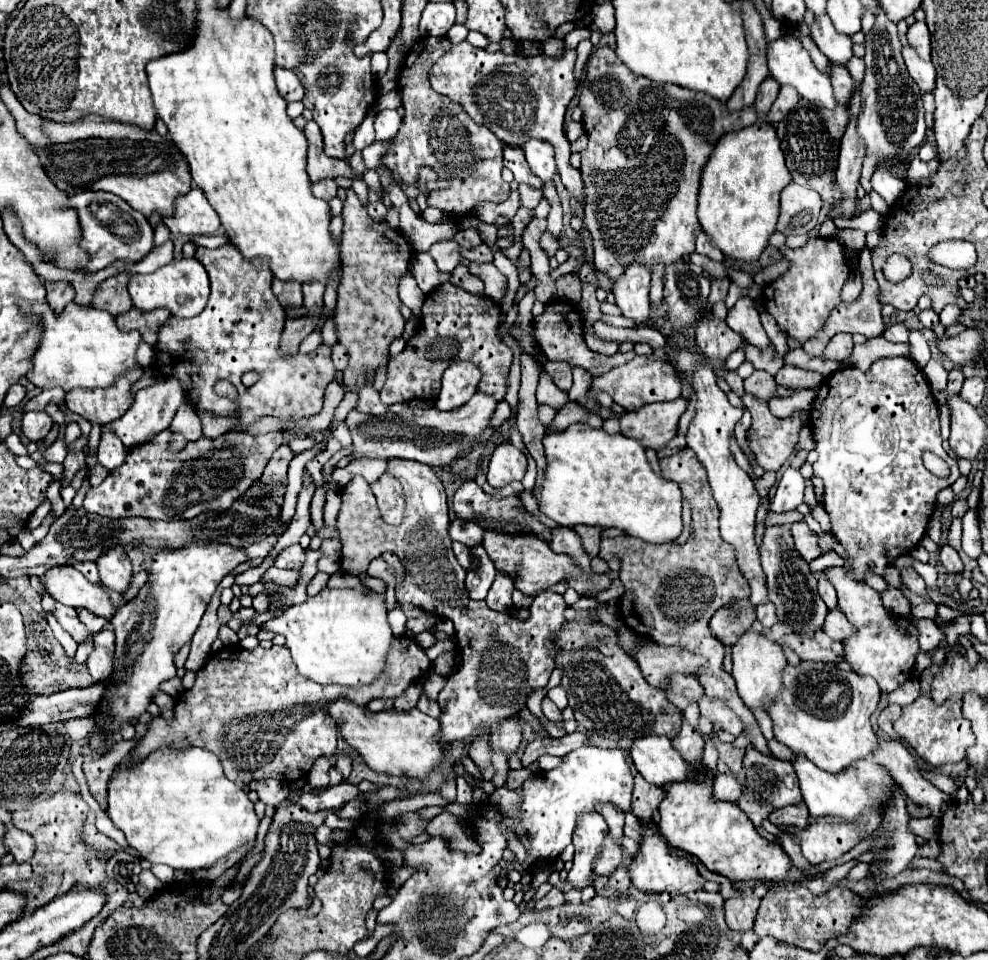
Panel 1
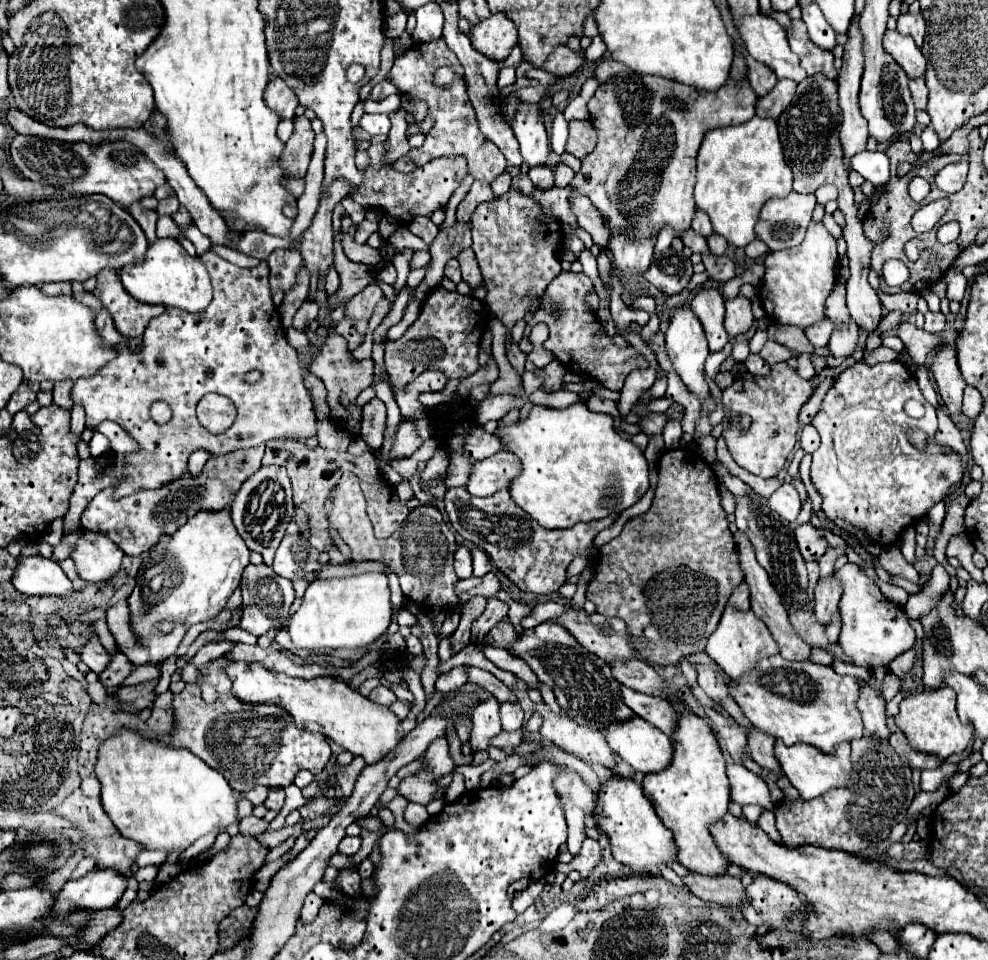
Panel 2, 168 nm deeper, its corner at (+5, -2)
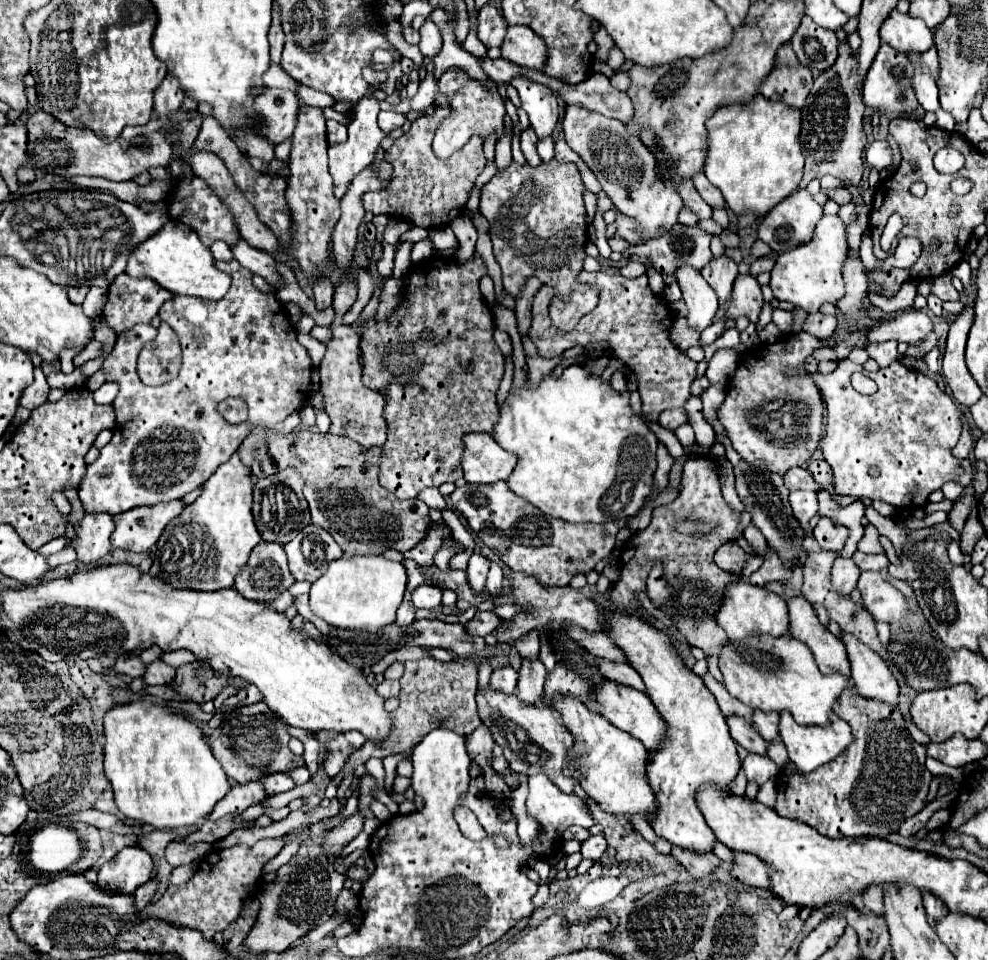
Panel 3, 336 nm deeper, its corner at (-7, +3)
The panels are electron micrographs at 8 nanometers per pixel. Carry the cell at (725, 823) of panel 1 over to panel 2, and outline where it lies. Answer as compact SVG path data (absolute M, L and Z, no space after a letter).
M683 705L675 707L675 711L679 721L673 733L673 761L663 771L645 775L643 789L663 825L673 831L677 861L685 869L703 875L727 873L729 861L721 855L709 833L709 825L727 813L727 805L731 801L729 781L725 775L725 757L721 755L717 737L713 735L707 719L697 717Z

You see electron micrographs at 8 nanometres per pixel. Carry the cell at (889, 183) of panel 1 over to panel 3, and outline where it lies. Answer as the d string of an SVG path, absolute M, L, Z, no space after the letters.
M875 140L865 150L865 160L875 170L887 170L893 166L893 150L887 140Z

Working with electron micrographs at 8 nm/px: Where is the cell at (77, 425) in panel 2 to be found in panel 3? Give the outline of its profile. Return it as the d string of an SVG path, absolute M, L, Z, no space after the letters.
M105 382L99 390L95 390L93 392L93 400L97 402L97 404L111 404L111 400L117 396L117 384L113 384L113 382Z

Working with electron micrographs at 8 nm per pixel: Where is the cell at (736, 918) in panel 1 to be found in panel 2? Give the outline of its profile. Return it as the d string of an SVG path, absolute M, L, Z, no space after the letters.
M689 873L683 877L683 883L687 889L709 903L717 903L721 907L739 907L741 909L741 899L745 899L745 889L739 881L739 877L731 875L701 875L701 873Z

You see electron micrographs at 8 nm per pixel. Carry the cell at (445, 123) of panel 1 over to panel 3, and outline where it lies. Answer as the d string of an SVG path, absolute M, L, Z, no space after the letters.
M465 70L461 72L467 76L467 80L461 86L461 90L457 90L457 94L451 98L451 116L437 128L437 134L433 140L433 152L437 158L449 158L455 150L467 144L471 136L481 136L483 140L487 140L489 136L497 136L497 140L503 138L505 106L497 92L497 84L491 78L487 78L483 84L477 78L469 76Z

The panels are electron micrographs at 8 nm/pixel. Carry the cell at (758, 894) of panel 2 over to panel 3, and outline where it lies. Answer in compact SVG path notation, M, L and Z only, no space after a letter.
M735 854L735 868L731 870L731 874L747 886L753 888L761 888L771 892L771 882L769 882L769 866L765 862L761 862L757 856L753 854Z

